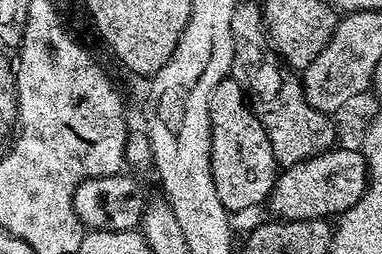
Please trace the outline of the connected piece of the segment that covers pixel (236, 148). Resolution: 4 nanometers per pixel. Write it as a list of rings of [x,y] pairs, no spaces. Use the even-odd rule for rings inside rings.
[[[233,79],[222,80],[219,87],[213,90],[211,95],[211,166],[213,168],[213,182],[217,188],[217,194],[221,198],[221,206],[225,206],[228,213],[243,212],[254,204],[259,204],[270,197],[277,165],[273,146],[269,146],[269,138],[261,126],[261,122],[251,113],[251,105],[237,81]]]

